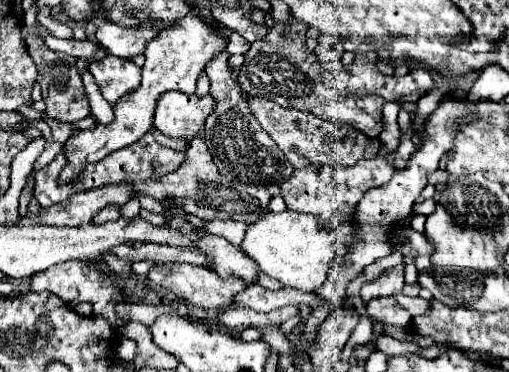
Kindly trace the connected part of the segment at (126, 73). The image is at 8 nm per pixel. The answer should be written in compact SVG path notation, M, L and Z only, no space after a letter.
M105 56L99 62L91 62L89 70L95 76L95 82L101 88L101 94L112 105L117 102L117 98L124 96L125 92L135 90L141 80L141 68L127 58Z

